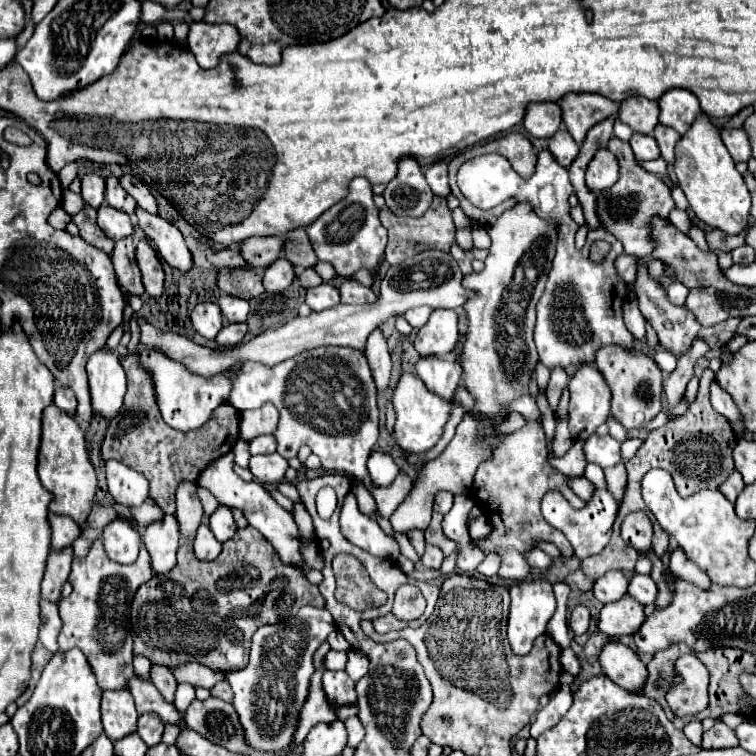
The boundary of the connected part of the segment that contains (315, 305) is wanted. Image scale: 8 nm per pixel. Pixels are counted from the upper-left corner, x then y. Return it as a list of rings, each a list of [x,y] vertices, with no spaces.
[[[323,282],[321,286],[315,286],[315,288],[307,290],[305,302],[311,306],[311,310],[321,312],[321,310],[327,310],[327,308],[339,304],[341,302],[341,294],[333,284],[325,284]]]

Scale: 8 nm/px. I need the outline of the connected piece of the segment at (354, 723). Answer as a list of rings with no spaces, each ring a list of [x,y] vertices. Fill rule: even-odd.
[[[351,716],[351,718],[343,720],[343,722],[345,722],[345,728],[347,728],[347,744],[351,748],[355,748],[363,740],[365,730],[363,730],[363,726],[361,726],[361,722],[359,722],[357,716]]]

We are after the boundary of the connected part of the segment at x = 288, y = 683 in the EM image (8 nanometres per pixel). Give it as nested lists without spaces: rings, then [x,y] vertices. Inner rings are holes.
[[[305,606],[295,618],[273,626],[261,626],[253,636],[247,668],[229,672],[227,682],[233,688],[233,706],[245,728],[245,738],[255,750],[285,750],[297,726],[299,710],[307,698],[309,678],[313,674],[313,652],[335,630],[333,618],[325,608]]]

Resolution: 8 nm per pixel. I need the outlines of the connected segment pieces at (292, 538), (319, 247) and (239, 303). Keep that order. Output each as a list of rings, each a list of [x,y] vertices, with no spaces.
[[[233,452],[217,458],[217,462],[211,462],[201,474],[199,474],[199,480],[197,480],[199,486],[207,488],[221,506],[227,506],[227,508],[237,508],[245,514],[245,518],[249,520],[249,524],[259,530],[271,544],[273,548],[279,552],[279,558],[287,564],[297,564],[303,568],[303,572],[307,574],[307,580],[311,580],[313,584],[319,584],[321,582],[321,572],[315,572],[315,570],[309,570],[303,566],[303,560],[301,560],[301,554],[299,554],[299,530],[297,530],[297,524],[293,520],[293,516],[283,510],[277,500],[273,500],[273,496],[269,494],[269,490],[265,486],[261,486],[259,482],[245,482],[241,480],[235,472],[233,472]]]
[[[355,178],[349,184],[349,194],[325,210],[325,214],[321,214],[321,218],[317,218],[305,230],[317,258],[331,262],[337,274],[343,278],[353,276],[361,268],[377,268],[387,246],[387,230],[379,222],[379,210],[373,204],[371,184],[365,182],[365,178]]]
[[[223,294],[219,298],[219,308],[225,316],[225,322],[233,324],[233,322],[245,322],[247,320],[247,312],[249,312],[249,304],[241,298],[235,298],[235,296],[227,296]]]

